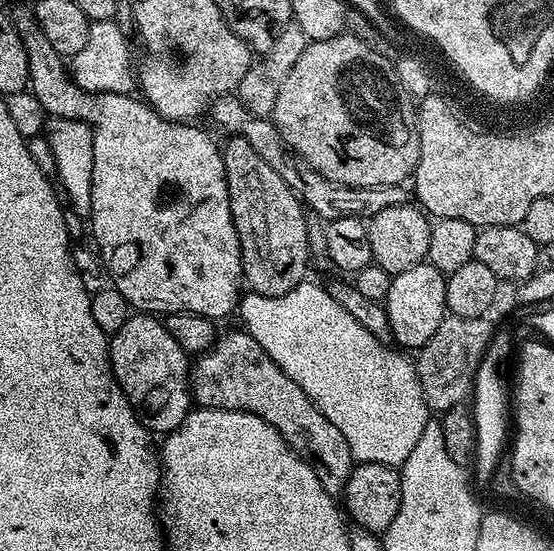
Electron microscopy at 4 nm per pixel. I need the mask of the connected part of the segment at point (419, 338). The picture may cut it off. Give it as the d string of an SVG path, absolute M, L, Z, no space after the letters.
M426 261L413 265L413 269L405 269L405 273L391 276L385 306L392 340L396 344L399 342L400 348L421 348L425 341L429 341L429 337L433 337L433 333L437 333L437 325L441 325L441 321L449 314L445 297L446 288L447 276Z

